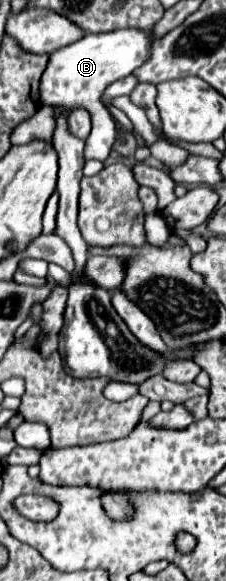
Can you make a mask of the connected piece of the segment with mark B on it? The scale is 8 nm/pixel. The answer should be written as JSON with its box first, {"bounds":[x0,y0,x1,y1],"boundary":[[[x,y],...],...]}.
{"bounds":[39,28,155,160],"boundary":[[[119,28],[115,32],[105,34],[85,34],[75,44],[69,44],[65,48],[59,48],[49,56],[49,64],[41,76],[39,94],[41,104],[63,104],[73,108],[85,108],[91,112],[93,130],[85,144],[85,160],[105,160],[113,148],[115,142],[115,128],[113,120],[109,118],[107,108],[101,102],[101,96],[105,88],[119,80],[129,76],[135,68],[145,64],[149,60],[149,50],[155,42],[153,30],[139,30],[139,28]]]}

